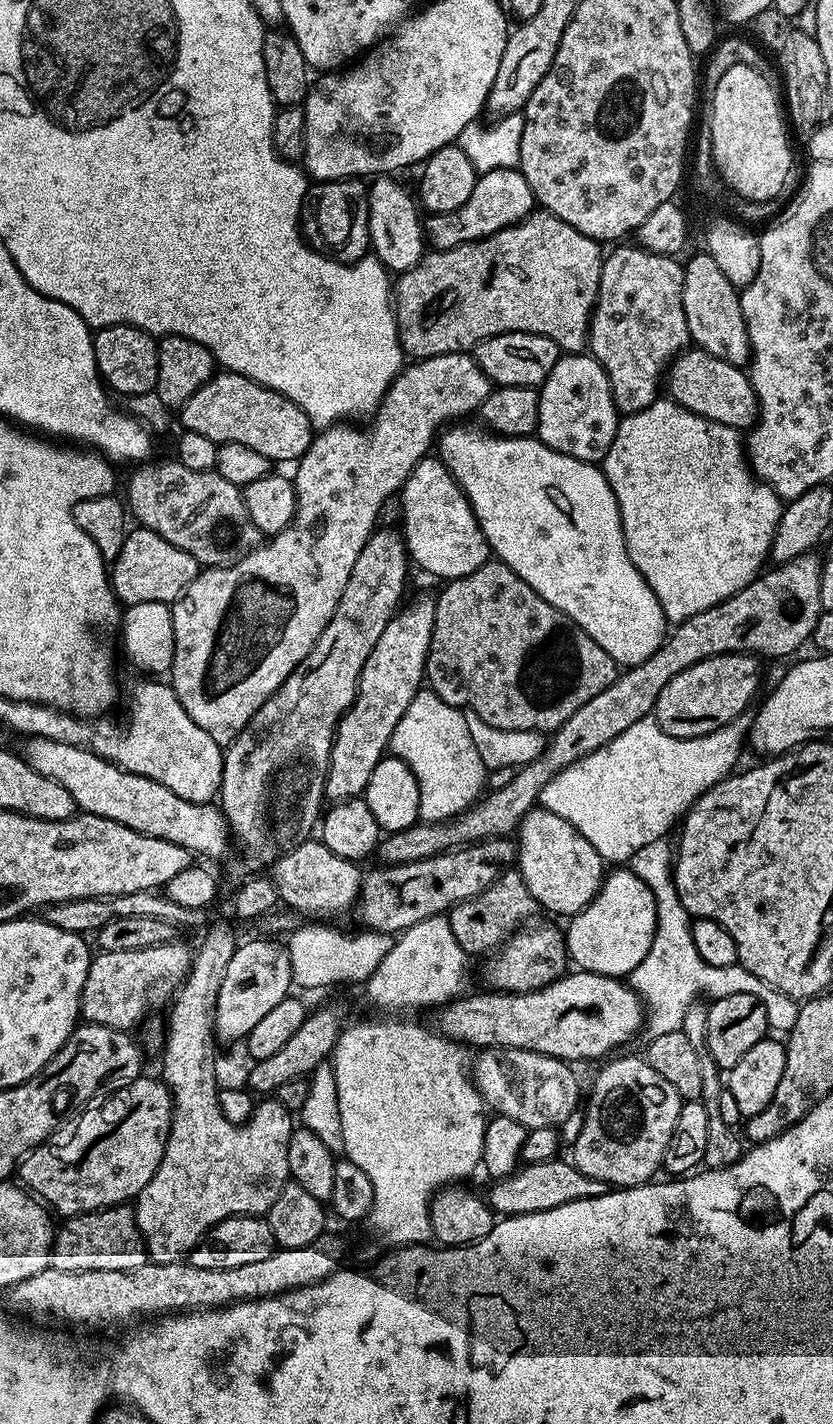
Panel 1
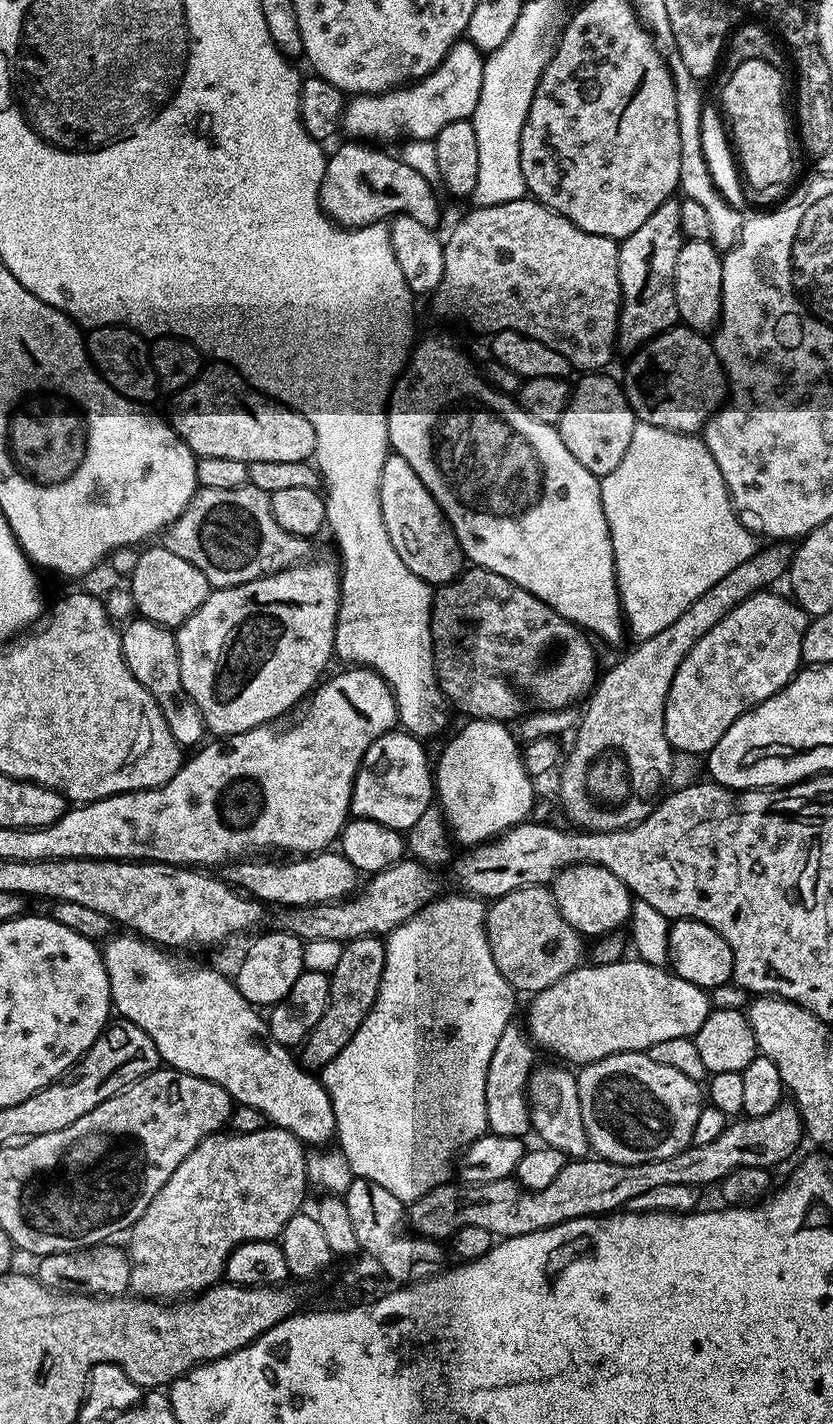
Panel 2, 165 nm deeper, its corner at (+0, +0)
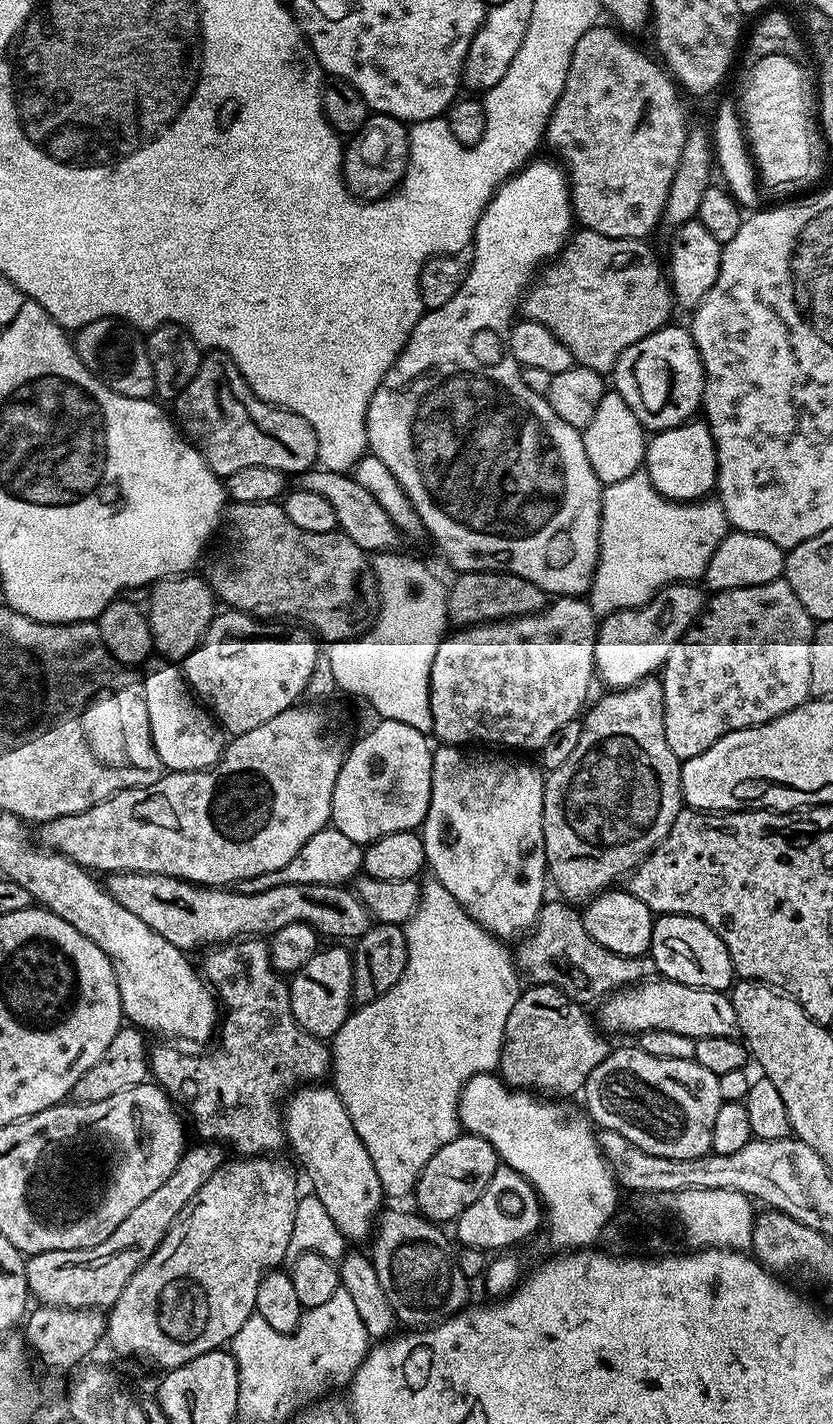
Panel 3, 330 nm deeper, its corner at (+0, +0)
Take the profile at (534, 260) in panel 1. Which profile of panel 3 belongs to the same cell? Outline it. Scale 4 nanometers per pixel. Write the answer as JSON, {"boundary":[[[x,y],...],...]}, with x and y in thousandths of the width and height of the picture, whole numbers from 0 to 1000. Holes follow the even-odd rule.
{"boundary":[[[702,159],[688,162],[677,176],[642,195],[641,199],[630,204],[628,221],[655,229],[655,232],[684,246],[695,258],[721,263],[733,262],[752,245],[761,243],[761,240],[771,240],[776,235],[785,235],[785,232],[798,230],[809,220],[807,203],[798,189],[788,186],[782,176],[773,171],[772,168],[732,167]]]}

